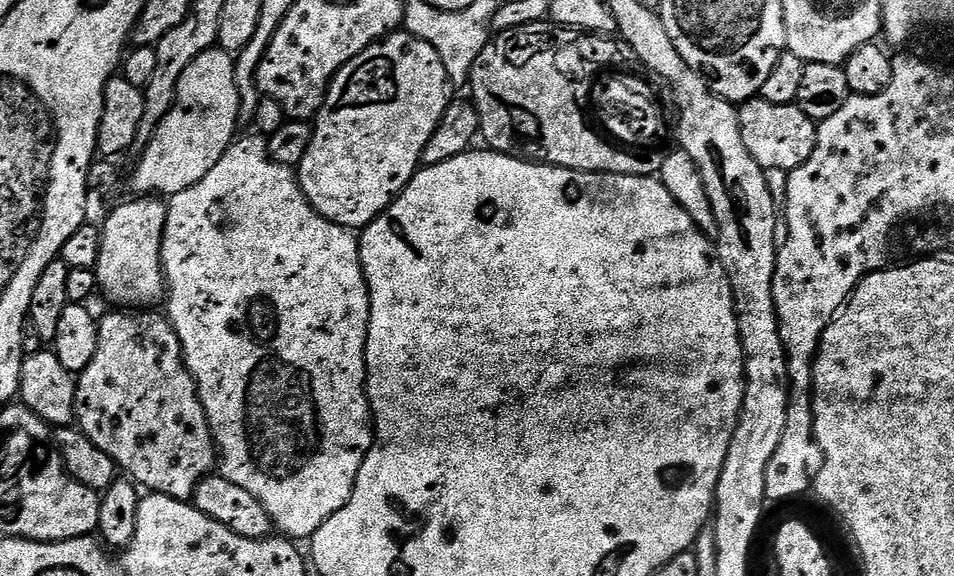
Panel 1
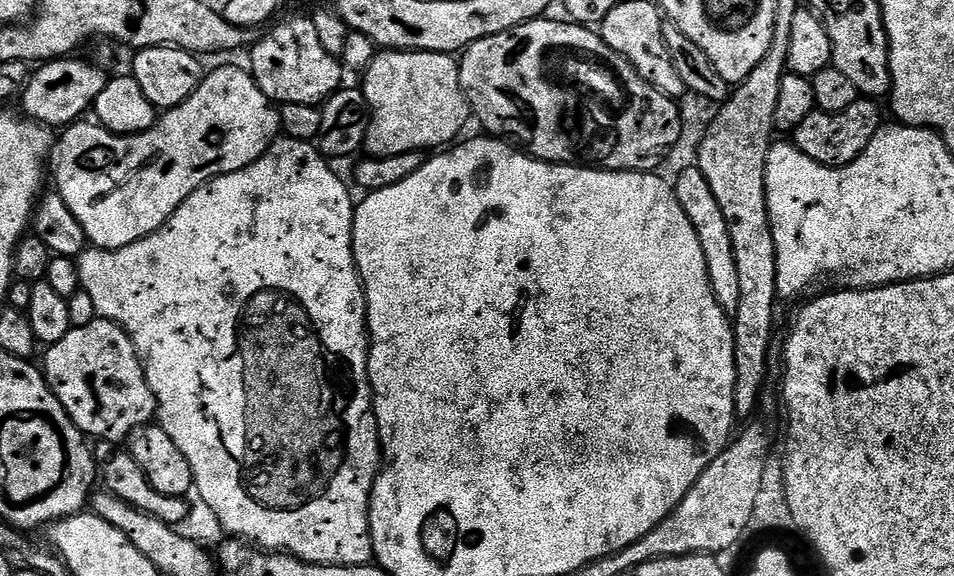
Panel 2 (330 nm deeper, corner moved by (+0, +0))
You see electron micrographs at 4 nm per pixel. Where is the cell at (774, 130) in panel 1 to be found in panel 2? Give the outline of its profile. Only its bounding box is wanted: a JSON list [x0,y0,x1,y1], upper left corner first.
[794,98,882,168]

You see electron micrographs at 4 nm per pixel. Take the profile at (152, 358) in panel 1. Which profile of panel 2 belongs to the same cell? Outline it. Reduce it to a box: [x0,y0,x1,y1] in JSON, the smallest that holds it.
[42,318,157,442]

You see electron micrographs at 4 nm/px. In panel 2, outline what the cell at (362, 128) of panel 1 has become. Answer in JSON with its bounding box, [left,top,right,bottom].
[362,50,470,156]

